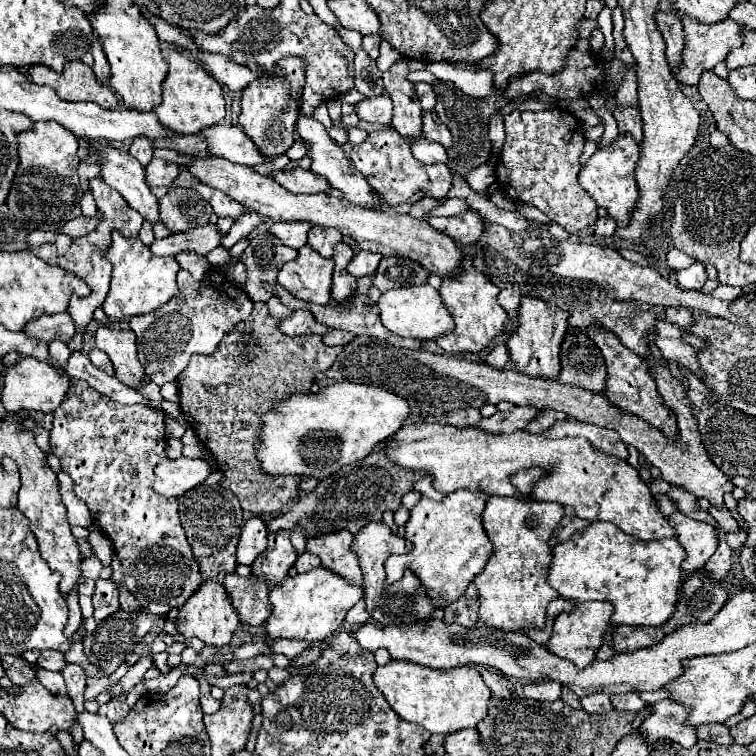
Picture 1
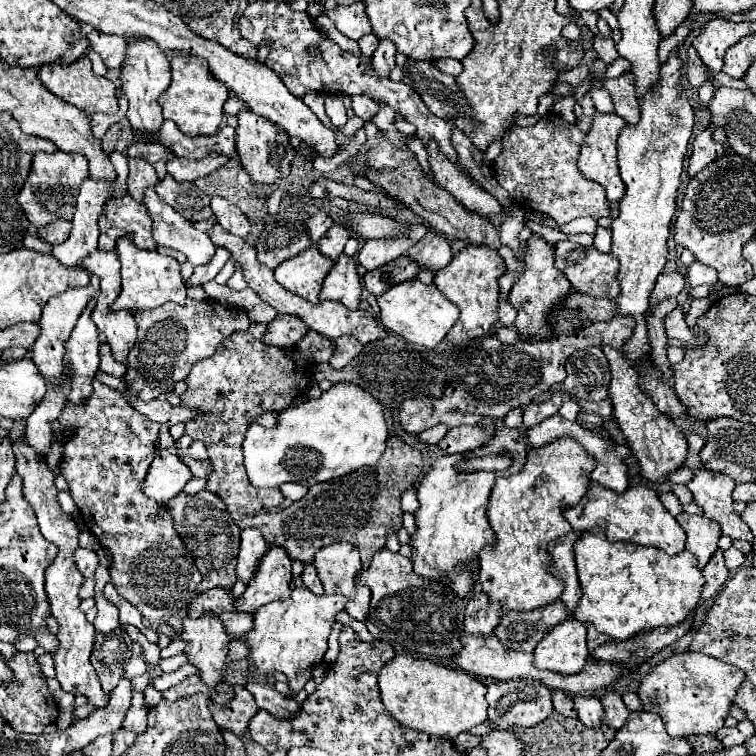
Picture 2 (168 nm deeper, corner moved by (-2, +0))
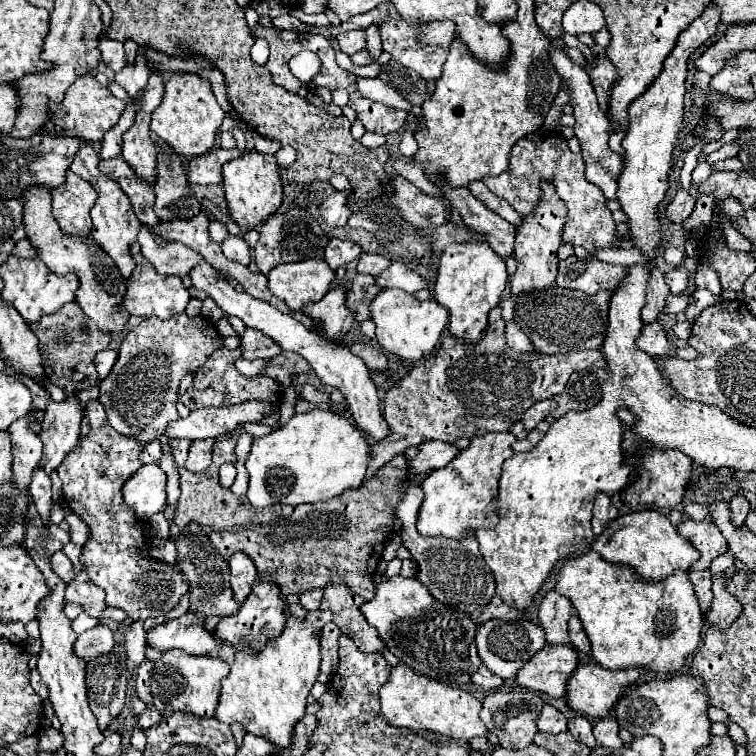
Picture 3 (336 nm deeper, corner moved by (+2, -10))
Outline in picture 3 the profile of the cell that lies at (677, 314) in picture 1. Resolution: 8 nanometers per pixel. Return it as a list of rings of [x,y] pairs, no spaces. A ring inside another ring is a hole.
[[[652,322],[642,328],[638,338],[638,346],[650,356],[666,356],[672,350],[672,342],[668,338],[666,328],[660,322]]]

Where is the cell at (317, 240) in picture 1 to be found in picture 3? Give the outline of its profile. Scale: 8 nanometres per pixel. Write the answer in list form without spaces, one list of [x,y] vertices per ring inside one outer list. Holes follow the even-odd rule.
[[[332,238],[326,246],[324,252],[324,260],[328,262],[328,266],[332,270],[338,270],[340,266],[350,264],[352,260],[356,260],[362,254],[362,248],[350,240],[340,240],[340,238]]]

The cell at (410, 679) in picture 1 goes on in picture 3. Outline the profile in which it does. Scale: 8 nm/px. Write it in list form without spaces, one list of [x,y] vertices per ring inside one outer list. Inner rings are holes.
[[[400,664],[392,670],[388,682],[380,688],[380,702],[382,702],[382,714],[392,726],[404,726],[414,732],[434,730],[438,734],[446,734],[458,740],[488,736],[488,730],[480,720],[482,702],[476,696],[460,688],[446,686],[438,680],[420,676],[406,664]]]

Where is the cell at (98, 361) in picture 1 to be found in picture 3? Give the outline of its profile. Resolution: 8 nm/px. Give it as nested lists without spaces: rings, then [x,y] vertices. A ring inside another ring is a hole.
[[[110,348],[96,354],[94,366],[96,366],[96,370],[98,370],[98,378],[100,378],[100,380],[104,380],[104,378],[110,374],[116,358],[118,358],[118,352],[116,352],[116,350],[110,350]]]

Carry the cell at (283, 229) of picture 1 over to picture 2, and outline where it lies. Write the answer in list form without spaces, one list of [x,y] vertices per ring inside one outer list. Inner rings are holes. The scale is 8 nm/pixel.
[[[320,208],[320,210],[310,218],[310,222],[308,222],[310,238],[312,238],[314,242],[318,242],[318,240],[328,232],[328,228],[330,228],[332,224],[334,224],[334,218],[330,216],[330,212],[324,210],[324,208]]]

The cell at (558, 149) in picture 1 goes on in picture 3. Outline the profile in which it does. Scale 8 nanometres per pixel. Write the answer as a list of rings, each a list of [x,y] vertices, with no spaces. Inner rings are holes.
[[[558,132],[546,134],[540,140],[530,140],[530,138],[518,140],[516,146],[512,148],[508,170],[504,170],[500,176],[486,176],[486,178],[482,178],[482,182],[496,196],[508,200],[510,206],[520,216],[528,216],[530,210],[536,208],[536,204],[542,200],[540,184],[550,182],[550,184],[554,184],[560,200],[564,202],[564,206],[568,210],[566,224],[562,230],[564,242],[570,242],[574,246],[584,246],[588,252],[592,252],[594,248],[606,248],[606,246],[612,248],[618,244],[616,224],[612,220],[610,210],[606,208],[606,198],[604,198],[602,190],[598,186],[586,182],[582,156],[574,154],[568,148],[566,138],[560,136]]]

